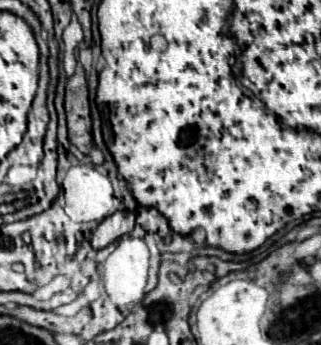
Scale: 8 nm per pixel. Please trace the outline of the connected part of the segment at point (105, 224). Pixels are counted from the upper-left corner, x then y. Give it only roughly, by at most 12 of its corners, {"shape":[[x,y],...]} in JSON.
{"shape":[[134,212],[104,218],[92,234],[94,250],[132,232]]}

